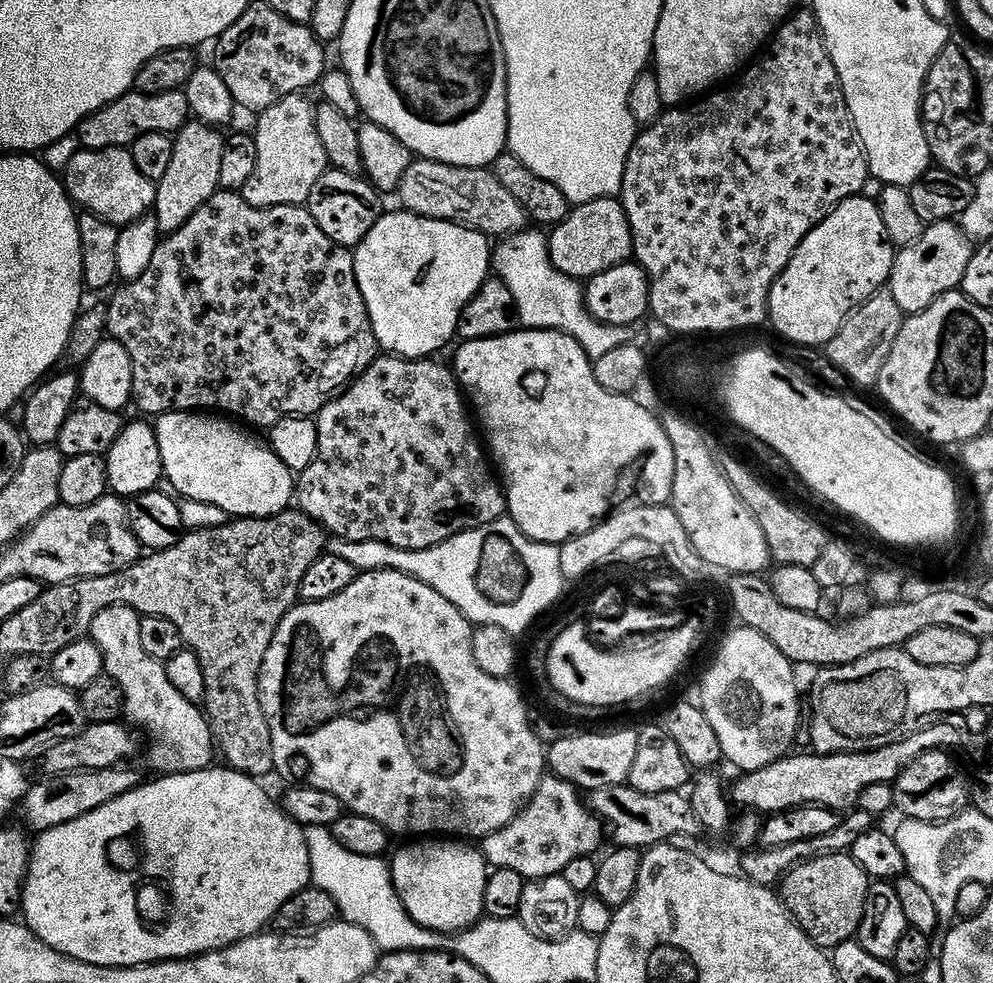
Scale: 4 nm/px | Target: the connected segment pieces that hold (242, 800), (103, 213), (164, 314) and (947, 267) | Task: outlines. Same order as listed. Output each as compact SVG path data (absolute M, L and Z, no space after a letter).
M209 766L199 768L193 772L170 772L167 774L157 775L156 780L145 779L136 785L135 788L126 790L122 794L118 794L118 798L110 798L110 802L102 802L102 806L98 806L94 810L90 810L86 814L82 814L78 818L74 818L70 822L62 822L53 828L43 829L39 833L40 836L35 837L32 844L32 860L28 863L28 876L24 879L24 894L22 897L22 920L27 924L28 929L38 938L42 938L42 942L46 942L46 946L54 946L54 950L62 950L62 954L66 954L70 958L82 958L82 962L94 962L102 966L126 966L131 964L152 964L156 960L181 960L183 956L197 956L203 952L213 952L219 948L230 946L234 942L238 942L247 936L254 936L257 932L265 927L264 924L275 917L276 911L282 906L282 902L290 899L298 890L309 887L310 884L310 862L308 861L308 844L304 841L305 829L296 821L292 820L287 812L279 803L276 804L259 788L257 781L253 777L247 776L245 772L237 772L235 768L227 766Z
M80 148L65 166L62 183L73 205L83 211L93 212L107 224L123 226L133 224L151 209L156 197L156 185L153 180L146 178L146 174L138 171L138 166L134 166L131 158L119 160L116 156L119 155L110 148Z
M217 190L210 198L206 198L206 202L202 202L202 206L198 206L198 210L194 210L194 214L190 214L190 218L186 218L186 222L182 222L182 226L178 226L178 230L167 233L157 243L154 254L150 254L150 266L146 266L146 270L142 270L142 274L138 274L138 278L121 283L121 288L106 301L107 309L107 335L111 339L122 342L122 346L126 346L126 354L130 354L130 370L132 371L132 398L131 403L137 404L144 413L149 417L155 418L161 412L186 412L189 410L219 410L221 413L227 414L232 418L239 418L245 425L248 424L264 424L263 426L271 426L274 422L278 422L284 416L306 416L311 417L319 412L320 407L325 402L337 395L355 377L358 369L370 366L370 362L376 359L378 355L378 345L376 335L372 329L372 323L368 317L366 310L366 302L362 298L362 290L358 290L358 282L354 274L354 262L352 261L352 252L347 248L343 248L338 242L334 242L334 238L330 238L322 230L322 226L318 226L318 222L314 222L314 218L310 215L307 207L299 204L279 204L278 206L254 206L250 202L246 202L246 198L236 190Z
M935 220L924 227L918 242L910 242L910 246L899 249L892 257L886 287L894 294L894 302L898 302L906 314L911 314L922 311L943 292L959 289L962 270L966 270L966 262L970 262L973 247L973 241L964 229L952 220Z

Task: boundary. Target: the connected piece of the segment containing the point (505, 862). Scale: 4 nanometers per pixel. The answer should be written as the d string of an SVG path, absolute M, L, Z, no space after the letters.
M545 775L531 799L513 820L486 834L478 847L492 868L518 870L529 880L563 873L570 858L595 853L602 836L602 821L580 801L581 789L561 776Z

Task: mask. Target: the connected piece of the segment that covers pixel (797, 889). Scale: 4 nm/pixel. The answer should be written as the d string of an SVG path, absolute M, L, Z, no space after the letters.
M847 851L831 852L830 854L822 854L821 856L811 856L809 860L804 860L801 864L795 864L792 869L785 873L783 879L779 881L778 896L784 907L788 909L792 919L795 920L799 928L811 938L812 942L817 944L820 948L830 950L835 944L841 944L843 940L851 940L855 937L856 931L858 930L858 922L862 918L862 906L866 902L866 890L868 889L869 883L870 877L868 873L862 870L862 866L851 854Z

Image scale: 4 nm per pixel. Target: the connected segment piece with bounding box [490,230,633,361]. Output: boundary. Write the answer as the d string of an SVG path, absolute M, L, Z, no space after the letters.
M514 232L497 239L490 252L491 271L499 280L506 282L506 286L510 286L510 294L514 294L519 323L526 328L554 328L572 336L593 361L614 347L629 343L633 339L631 327L603 324L588 313L581 281L553 266L545 233L540 232Z

